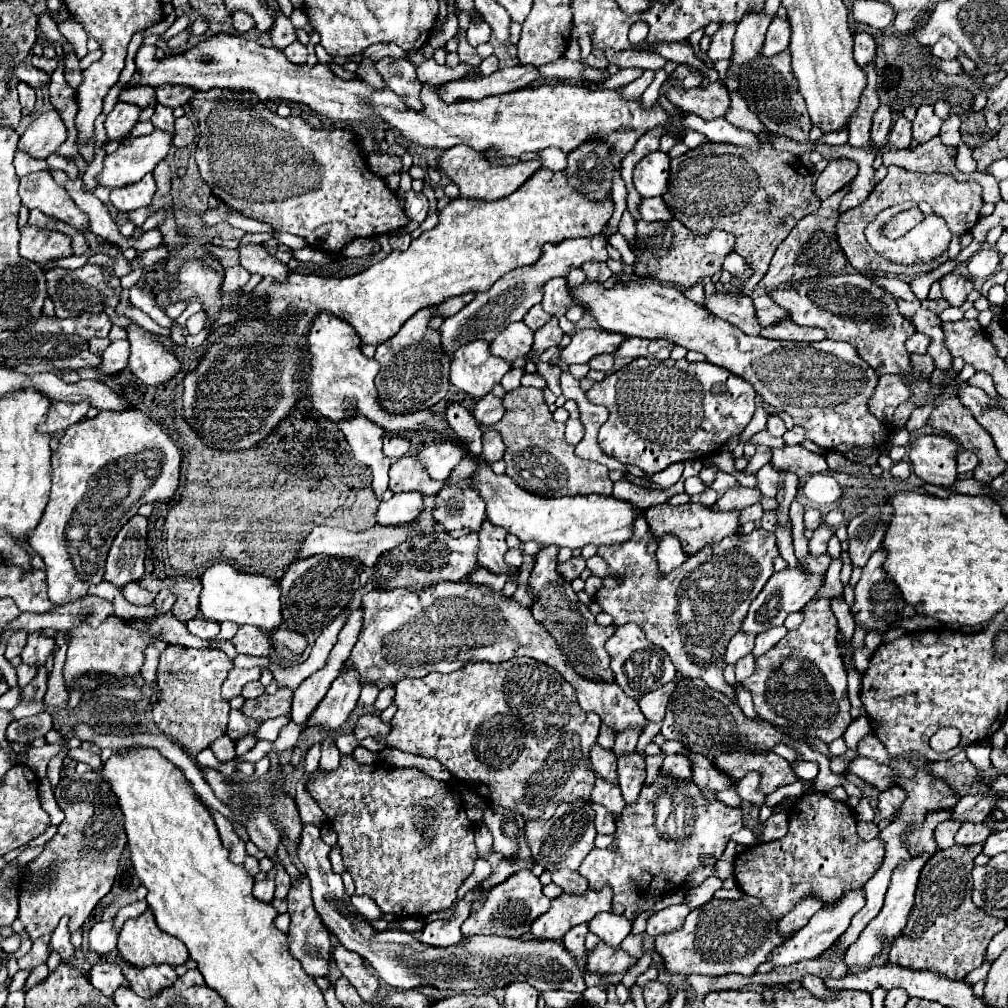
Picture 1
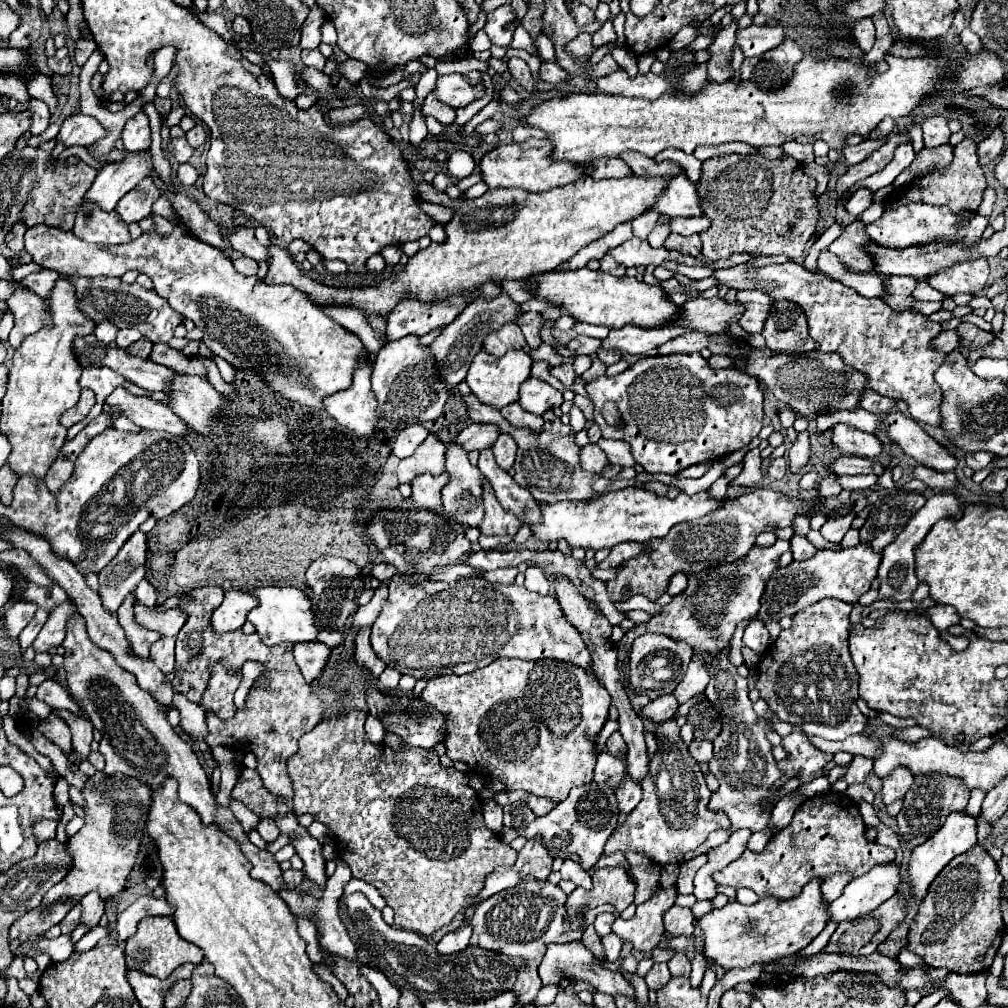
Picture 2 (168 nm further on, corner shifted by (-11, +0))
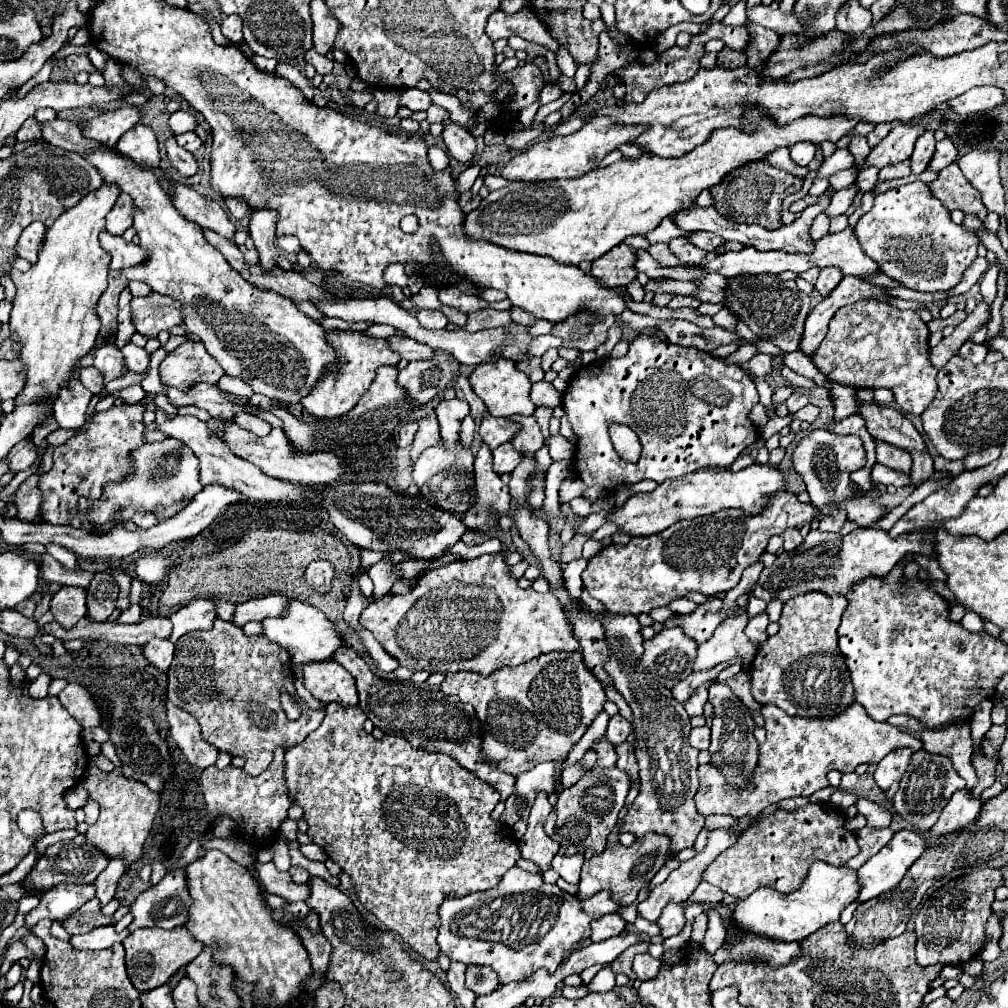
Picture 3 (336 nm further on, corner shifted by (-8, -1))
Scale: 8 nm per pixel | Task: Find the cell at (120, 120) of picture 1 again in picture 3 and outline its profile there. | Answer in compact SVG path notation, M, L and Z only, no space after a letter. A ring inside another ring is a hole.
M138 124L132 130L128 130L116 144L116 148L134 160L136 164L148 166L148 168L158 168L160 166L160 152L158 152L158 142L152 132L152 128Z

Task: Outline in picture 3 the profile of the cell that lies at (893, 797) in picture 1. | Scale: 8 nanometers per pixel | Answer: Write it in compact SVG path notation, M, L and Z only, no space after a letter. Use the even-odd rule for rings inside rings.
M900 748L900 750L892 750L892 754L886 754L882 758L882 762L876 764L876 772L874 772L874 780L882 790L888 790L892 782L900 782L902 774L906 772L906 766L910 762L912 750L908 748Z

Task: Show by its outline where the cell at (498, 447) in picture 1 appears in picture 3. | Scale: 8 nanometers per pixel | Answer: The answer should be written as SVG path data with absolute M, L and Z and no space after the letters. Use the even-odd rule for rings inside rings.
M508 442L508 444L502 444L494 450L494 472L496 474L510 474L518 464L520 464L522 456L514 450L514 446Z

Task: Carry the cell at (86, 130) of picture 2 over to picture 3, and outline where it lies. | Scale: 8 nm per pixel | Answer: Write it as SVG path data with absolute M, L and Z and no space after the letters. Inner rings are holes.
M122 106L118 110L94 116L92 120L86 122L86 128L82 132L86 138L92 138L108 146L116 146L118 138L124 132L128 132L132 126L136 126L140 118L142 114L136 106Z

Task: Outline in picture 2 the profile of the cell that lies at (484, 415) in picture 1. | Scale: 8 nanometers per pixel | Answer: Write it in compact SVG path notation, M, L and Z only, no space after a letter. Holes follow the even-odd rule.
M511 403L501 409L501 415L515 427L531 427L531 429L541 429L543 419L539 415L527 413L519 403Z

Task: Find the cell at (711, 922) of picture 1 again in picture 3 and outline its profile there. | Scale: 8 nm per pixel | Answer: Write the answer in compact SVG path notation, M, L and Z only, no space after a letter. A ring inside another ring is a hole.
M814 862L800 886L792 894L780 894L770 888L758 888L750 898L740 900L734 910L734 920L740 930L752 930L782 942L800 942L808 934L816 932L828 922L840 920L840 912L856 900L860 884L856 882L856 870L846 866L832 866Z

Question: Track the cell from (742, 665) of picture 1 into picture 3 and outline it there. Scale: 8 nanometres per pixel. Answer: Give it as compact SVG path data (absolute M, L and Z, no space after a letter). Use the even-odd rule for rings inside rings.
M746 612L736 614L736 616L728 616L728 620L724 620L716 628L714 636L698 646L698 656L696 656L696 662L694 662L694 670L712 668L720 662L726 662L726 660L734 658L734 656L740 656L742 666L748 668L748 664L756 656L756 648L752 646L752 642L744 634L746 624L748 624L748 614Z

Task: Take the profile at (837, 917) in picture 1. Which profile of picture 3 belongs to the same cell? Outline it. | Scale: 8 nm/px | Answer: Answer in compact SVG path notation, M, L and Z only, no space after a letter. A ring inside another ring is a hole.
M900 830L894 834L894 838L878 852L874 854L860 870L858 870L858 880L860 880L860 896L858 902L866 902L872 900L888 890L892 890L908 872L908 868L922 856L922 852L926 850L926 840L920 832L912 832L912 830Z

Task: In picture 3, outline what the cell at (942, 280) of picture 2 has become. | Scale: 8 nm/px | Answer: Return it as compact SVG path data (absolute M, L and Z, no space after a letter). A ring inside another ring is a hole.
M920 180L906 184L906 186L892 188L890 192L876 196L872 210L868 214L864 214L864 218L858 220L854 234L856 234L864 254L868 254L868 258L872 258L880 266L882 274L886 274L888 278L900 282L902 286L906 286L910 290L918 290L918 292L952 290L962 280L964 270L976 258L976 248L980 244L978 236L966 232L962 226L958 226L950 220L950 210L930 192L928 184L924 184Z

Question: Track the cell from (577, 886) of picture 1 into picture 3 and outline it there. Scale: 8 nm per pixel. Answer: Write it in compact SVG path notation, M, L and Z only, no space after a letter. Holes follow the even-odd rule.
M576 852L574 856L556 854L554 860L552 860L552 868L554 868L566 882L570 882L570 884L578 884L578 882L580 882L582 862L584 862L582 852Z

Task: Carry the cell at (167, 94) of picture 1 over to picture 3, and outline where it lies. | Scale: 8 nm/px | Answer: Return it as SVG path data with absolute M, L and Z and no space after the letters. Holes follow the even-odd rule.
M178 110L178 112L170 114L170 128L174 134L196 130L196 118L184 110Z

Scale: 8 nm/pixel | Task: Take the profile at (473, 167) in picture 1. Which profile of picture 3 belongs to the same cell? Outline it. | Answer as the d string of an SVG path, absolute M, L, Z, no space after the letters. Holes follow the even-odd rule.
M596 116L570 136L554 136L550 140L528 146L528 150L514 156L514 160L502 170L502 176L508 180L522 180L522 182L536 182L550 178L578 178L590 170L596 170L600 160L608 152L616 150L620 144L632 144L632 138L636 138L640 130L644 130L644 126L620 126L610 118Z

